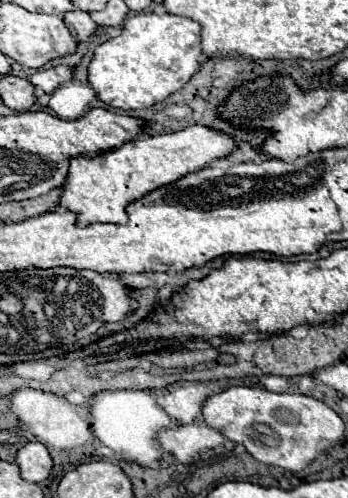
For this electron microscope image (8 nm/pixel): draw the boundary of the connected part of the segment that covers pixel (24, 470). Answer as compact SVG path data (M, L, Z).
M41 442L25 444L15 456L15 464L19 466L21 478L29 482L45 480L53 468L53 460Z

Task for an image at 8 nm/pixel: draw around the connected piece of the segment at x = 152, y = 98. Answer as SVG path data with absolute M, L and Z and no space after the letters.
M141 12L133 18L127 18L123 32L117 38L109 38L107 42L95 48L87 68L89 84L101 102L119 110L141 110L157 102L163 102L169 94L181 90L191 80L191 76L199 70L199 60L197 60L201 56L199 32L201 32L201 26L197 22L183 16L173 16L173 14Z

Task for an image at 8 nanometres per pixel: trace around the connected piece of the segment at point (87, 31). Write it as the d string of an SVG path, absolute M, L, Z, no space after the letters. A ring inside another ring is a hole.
M83 10L67 12L63 16L63 22L67 24L67 28L71 30L71 34L73 34L73 38L77 42L87 42L97 30L97 24L93 24L91 16L87 12L83 12Z

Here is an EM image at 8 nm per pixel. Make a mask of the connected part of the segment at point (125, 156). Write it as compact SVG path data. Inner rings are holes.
M189 126L179 132L161 136L139 136L121 148L101 152L97 156L75 156L69 162L59 206L77 214L77 226L95 222L123 224L127 220L125 206L147 192L171 184L187 172L197 172L209 162L225 156L235 148L235 140L203 126Z

